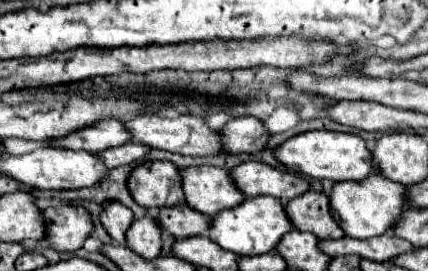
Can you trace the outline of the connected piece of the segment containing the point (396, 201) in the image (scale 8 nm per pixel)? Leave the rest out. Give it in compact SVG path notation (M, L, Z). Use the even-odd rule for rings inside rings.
M372 173L364 181L334 183L330 193L330 209L334 215L338 215L338 225L342 227L346 237L354 237L354 239L378 237L384 235L396 223L400 211L406 209L404 191L406 191L404 185L396 185L394 181L388 181L386 177Z

